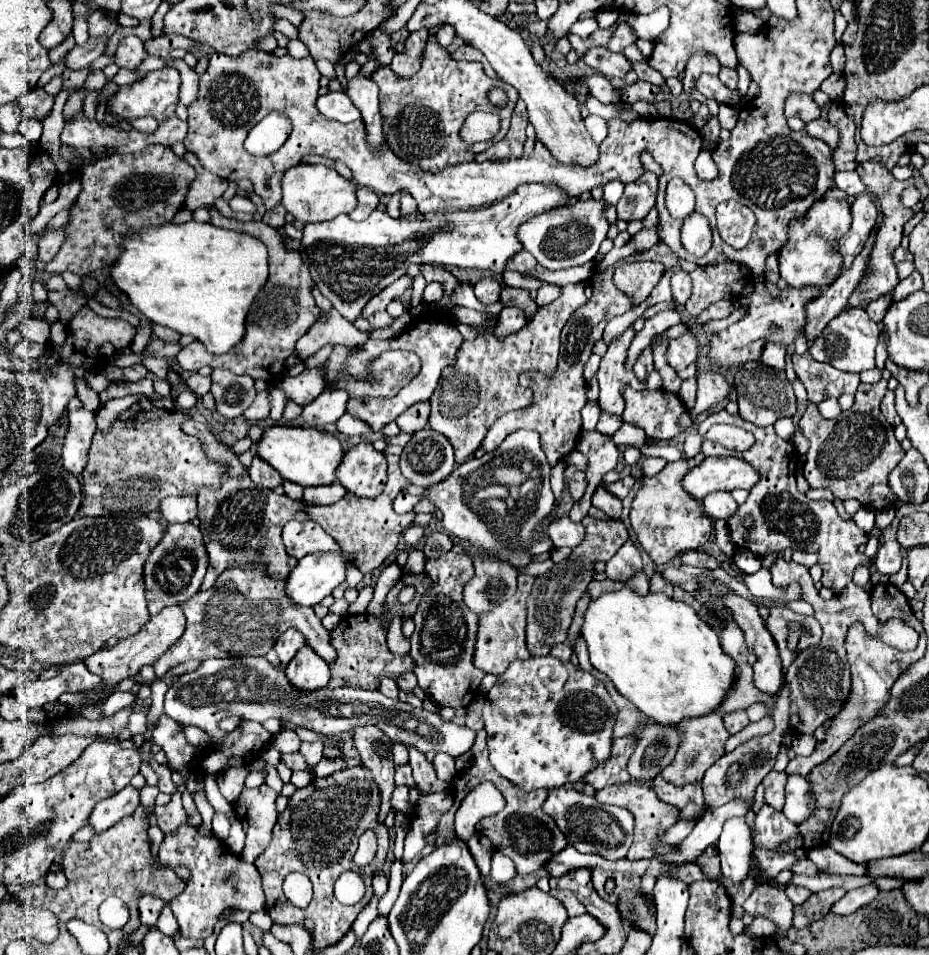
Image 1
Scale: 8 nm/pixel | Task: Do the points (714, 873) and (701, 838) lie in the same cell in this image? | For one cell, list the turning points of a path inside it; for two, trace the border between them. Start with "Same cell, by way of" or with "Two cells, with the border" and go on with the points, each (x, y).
Two cells, with the border (695, 863), (696, 858), (699, 856), (699, 853), (704, 852), (704, 850), (708, 848), (708, 846), (717, 845)

